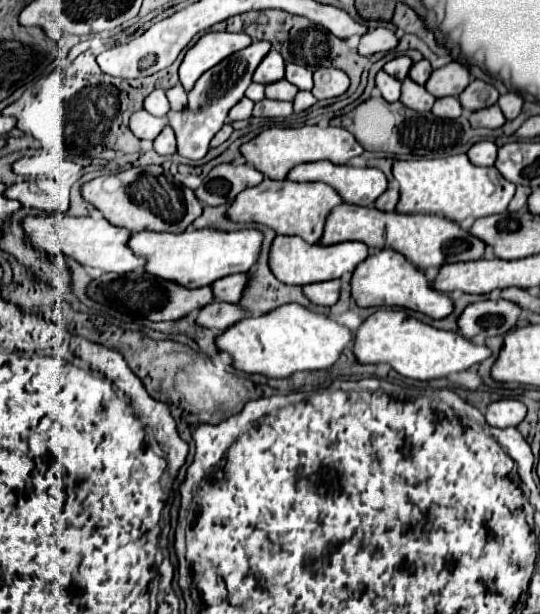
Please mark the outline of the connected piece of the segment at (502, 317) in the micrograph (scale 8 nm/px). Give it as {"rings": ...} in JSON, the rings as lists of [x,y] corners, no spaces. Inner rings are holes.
{"rings":[[[486,299],[468,305],[458,319],[458,327],[460,333],[470,339],[474,335],[506,335],[516,327],[520,315],[522,309],[516,303],[510,303],[506,299]]]}

